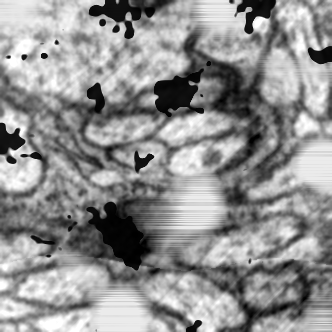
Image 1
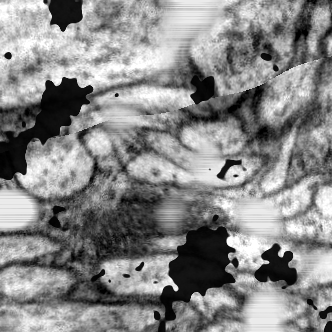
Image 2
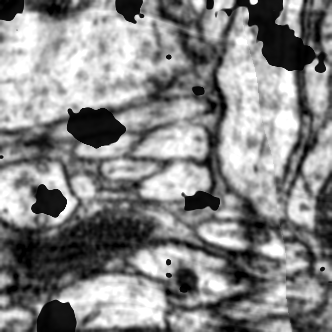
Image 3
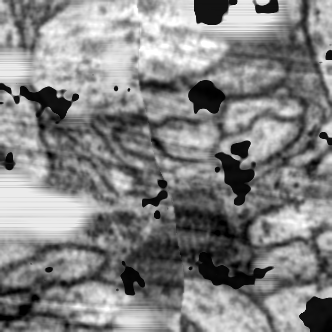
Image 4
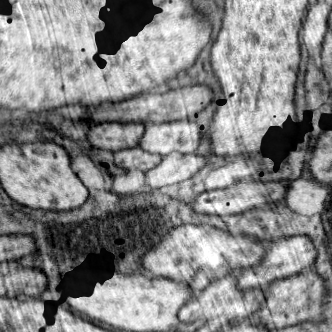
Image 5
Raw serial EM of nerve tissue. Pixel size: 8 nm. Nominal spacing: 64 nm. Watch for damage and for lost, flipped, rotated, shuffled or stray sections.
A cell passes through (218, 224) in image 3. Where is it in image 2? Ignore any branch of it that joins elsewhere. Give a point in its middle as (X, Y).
(284, 204)

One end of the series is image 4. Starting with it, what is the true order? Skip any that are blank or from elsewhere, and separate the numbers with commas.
4, 1, 2, 5, 3

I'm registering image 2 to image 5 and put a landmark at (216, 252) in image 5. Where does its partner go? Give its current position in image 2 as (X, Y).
(254, 254)

